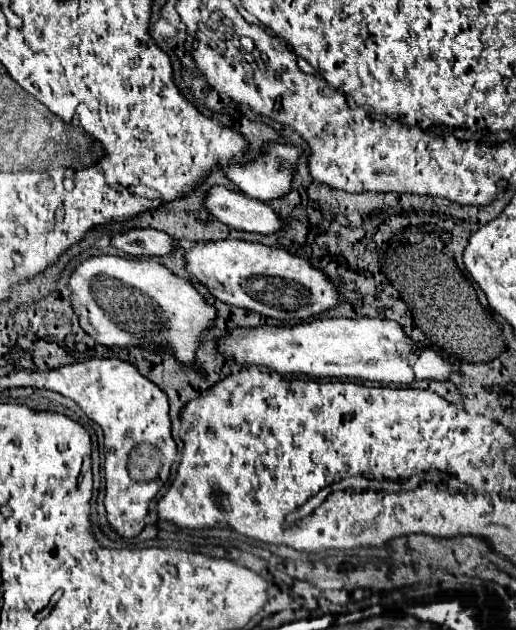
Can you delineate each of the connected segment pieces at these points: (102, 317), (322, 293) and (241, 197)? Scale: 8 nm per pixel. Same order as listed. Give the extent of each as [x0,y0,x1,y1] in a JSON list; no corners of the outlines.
[[68,255,216,365],[184,239,338,321],[204,187,282,235]]

